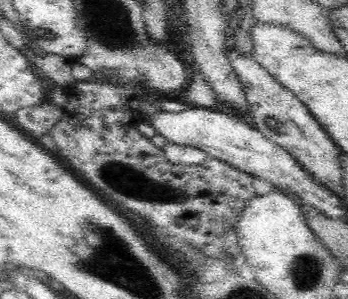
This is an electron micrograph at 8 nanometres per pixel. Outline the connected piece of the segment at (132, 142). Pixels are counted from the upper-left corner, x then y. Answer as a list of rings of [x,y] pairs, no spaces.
[[[96,79],[74,82],[66,87],[66,104],[62,108],[62,119],[54,125],[49,137],[41,144],[54,143],[56,155],[60,155],[70,167],[86,175],[86,179],[96,185],[102,193],[110,195],[114,201],[124,203],[134,213],[146,217],[146,223],[157,231],[184,241],[201,254],[212,259],[236,258],[242,254],[236,225],[245,211],[246,205],[256,197],[254,176],[236,169],[228,162],[208,158],[200,165],[174,165],[164,155],[163,148],[156,147],[149,138],[142,136],[142,113],[139,111],[140,89],[134,85],[100,81]]]

